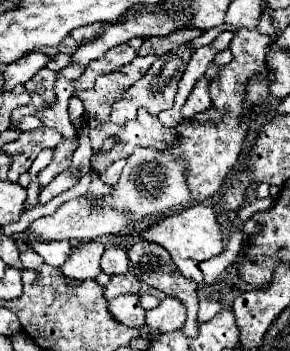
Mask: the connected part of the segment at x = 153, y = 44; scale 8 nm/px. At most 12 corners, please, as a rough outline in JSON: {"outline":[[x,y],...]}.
{"outline":[[199,29],[145,37],[137,55],[163,55],[199,37]]}

